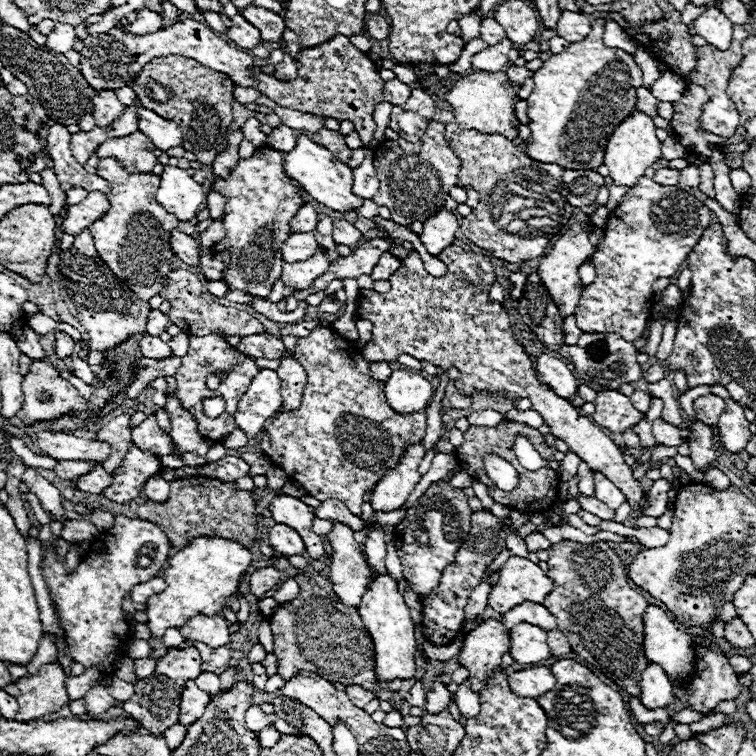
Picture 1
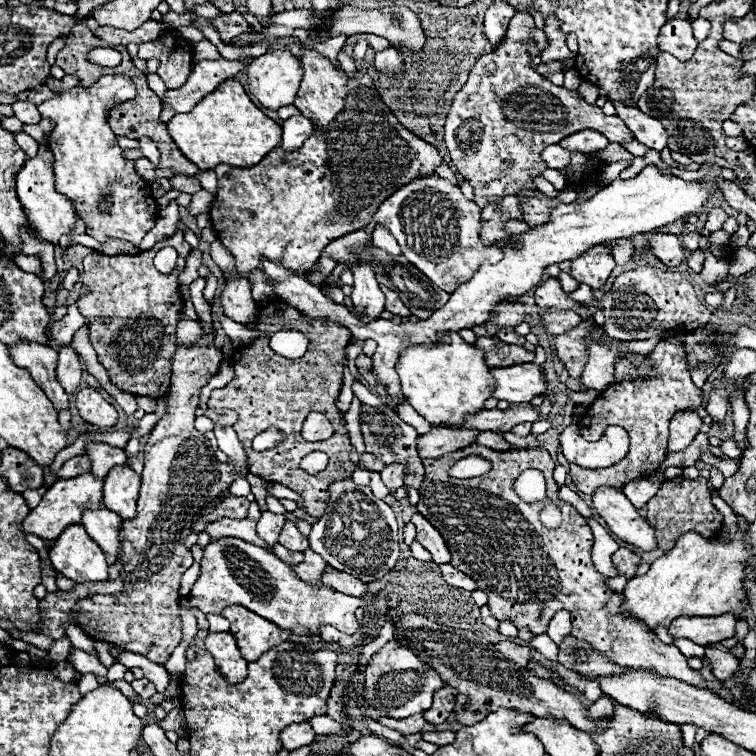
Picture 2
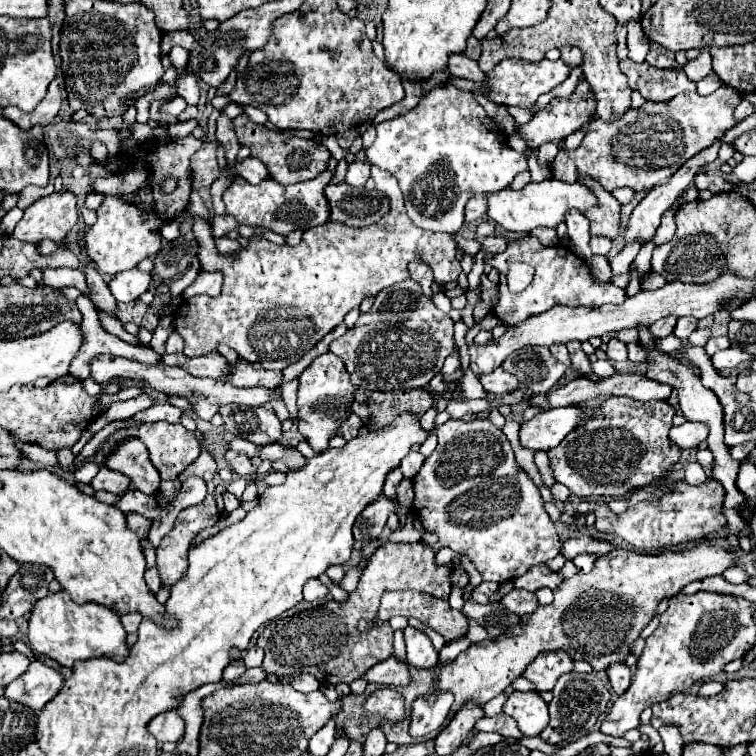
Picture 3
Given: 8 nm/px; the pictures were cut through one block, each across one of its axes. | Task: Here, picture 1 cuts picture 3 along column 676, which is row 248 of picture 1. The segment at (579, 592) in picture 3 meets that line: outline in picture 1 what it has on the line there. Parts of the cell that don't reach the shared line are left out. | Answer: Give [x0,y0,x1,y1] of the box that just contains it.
[538,224,594,318]

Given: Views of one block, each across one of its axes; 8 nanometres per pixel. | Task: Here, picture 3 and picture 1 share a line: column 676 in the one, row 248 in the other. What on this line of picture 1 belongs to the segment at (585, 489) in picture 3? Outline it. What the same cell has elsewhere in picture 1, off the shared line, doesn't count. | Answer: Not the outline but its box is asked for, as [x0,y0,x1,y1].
[358,244,644,508]

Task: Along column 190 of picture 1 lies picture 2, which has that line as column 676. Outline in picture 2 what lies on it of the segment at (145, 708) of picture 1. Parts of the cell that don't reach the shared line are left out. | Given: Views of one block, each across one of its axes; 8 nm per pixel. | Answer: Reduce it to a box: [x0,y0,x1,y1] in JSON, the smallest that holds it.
[416,444,706,688]

